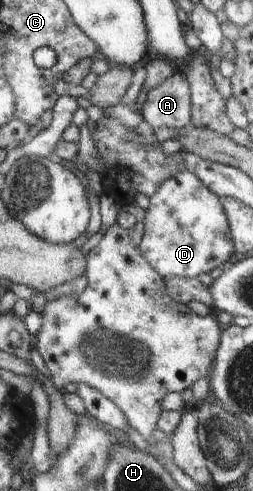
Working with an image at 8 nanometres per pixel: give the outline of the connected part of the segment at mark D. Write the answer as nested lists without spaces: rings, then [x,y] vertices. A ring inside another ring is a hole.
[[[182,171],[159,186],[159,189],[150,197],[150,207],[146,210],[142,224],[144,234],[138,243],[138,248],[149,265],[163,279],[171,276],[197,278],[202,273],[211,273],[216,267],[224,269],[233,260],[234,243],[220,198],[189,171]]]

